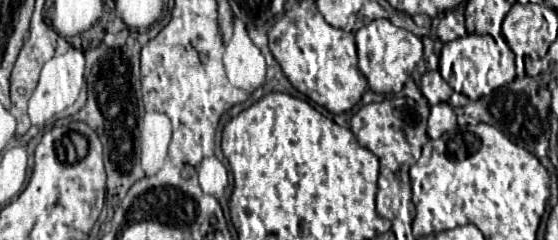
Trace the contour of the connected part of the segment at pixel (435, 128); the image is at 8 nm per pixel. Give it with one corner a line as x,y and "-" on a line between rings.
447,102
431,106
431,116
429,116
429,126
427,126
429,138
439,138
441,134
453,130
455,126
457,126
457,118
455,118
453,108

